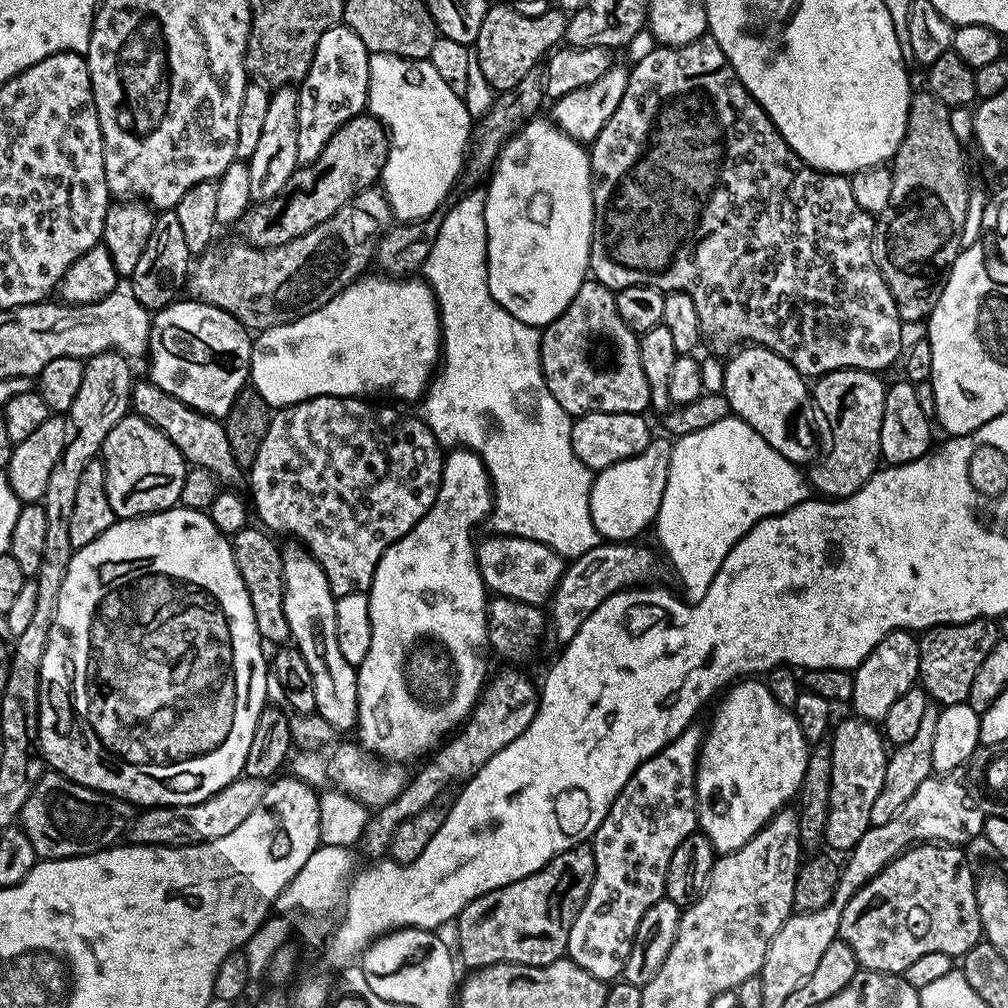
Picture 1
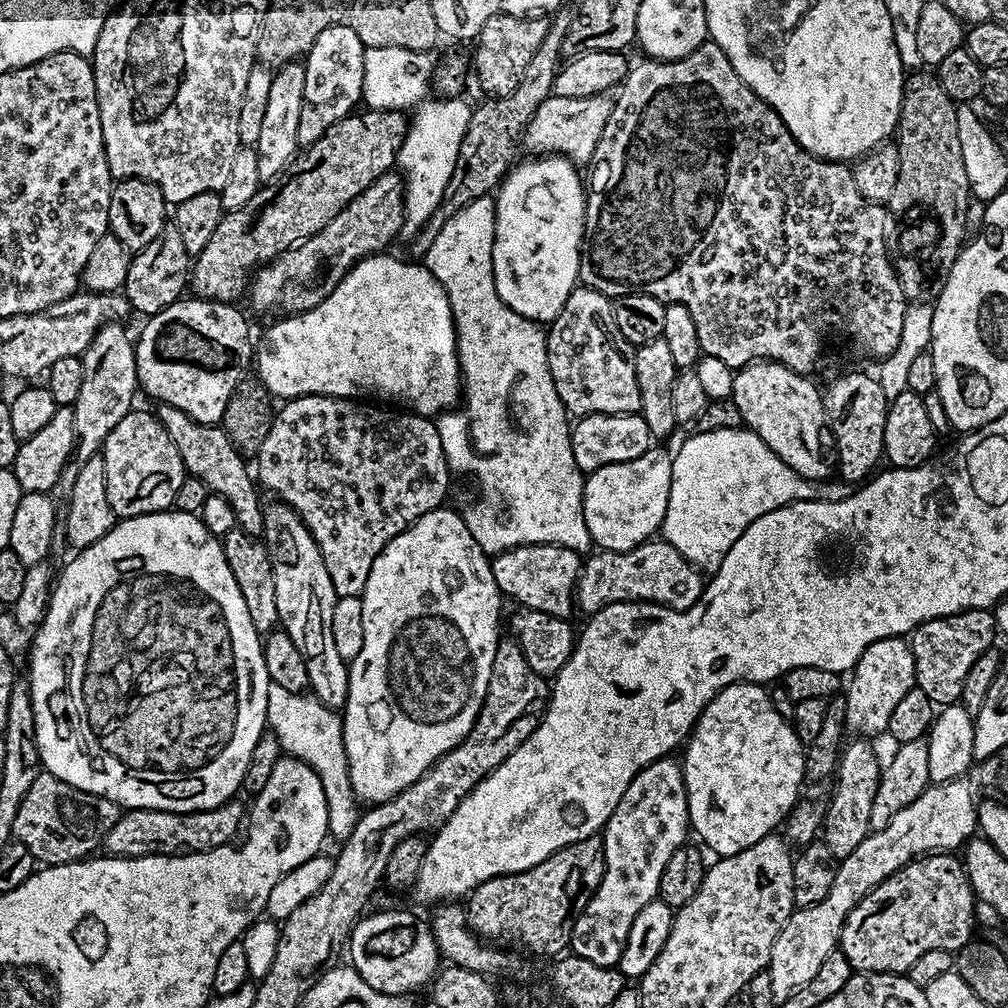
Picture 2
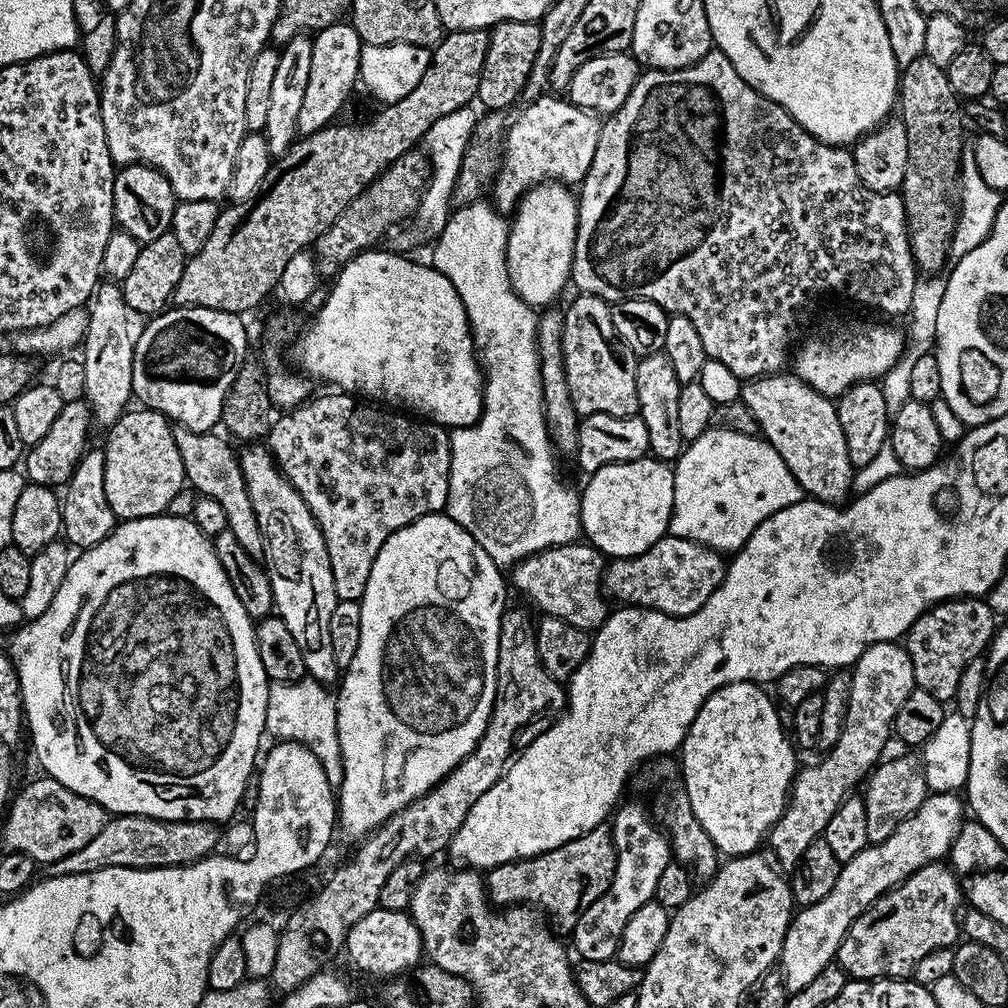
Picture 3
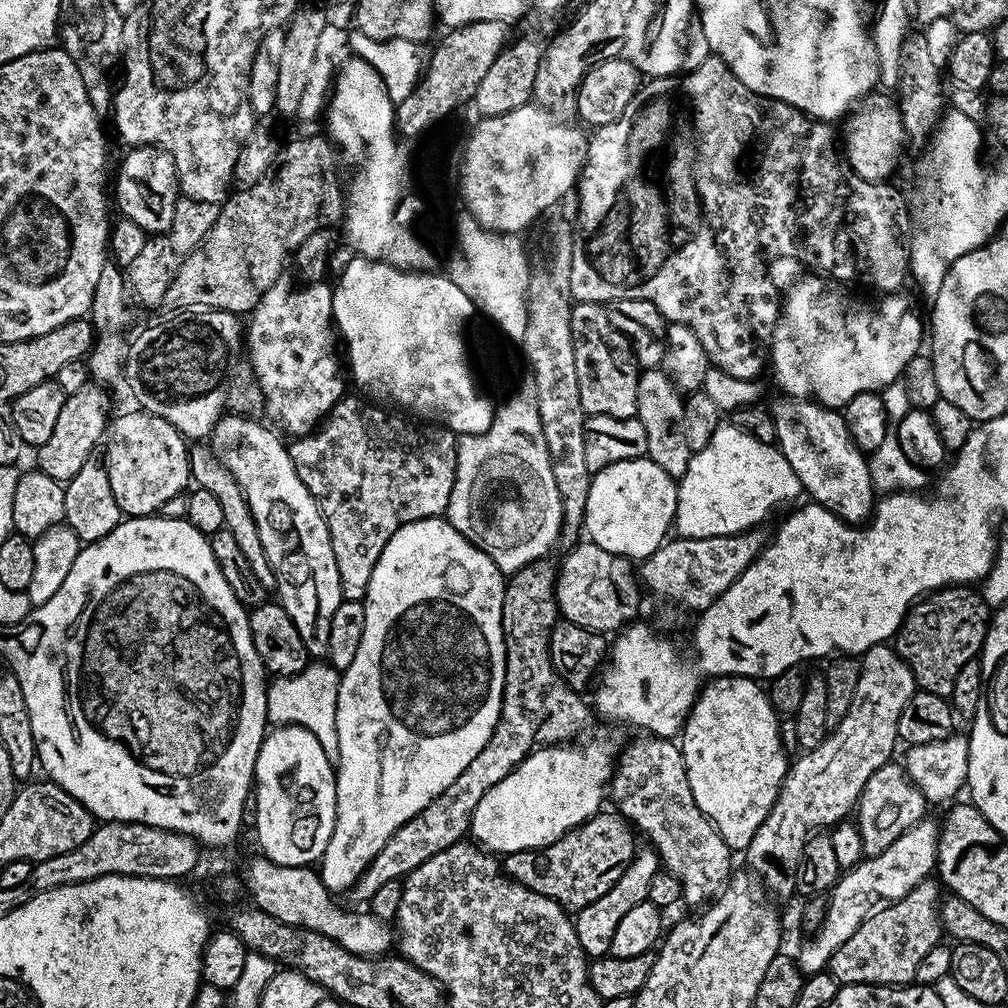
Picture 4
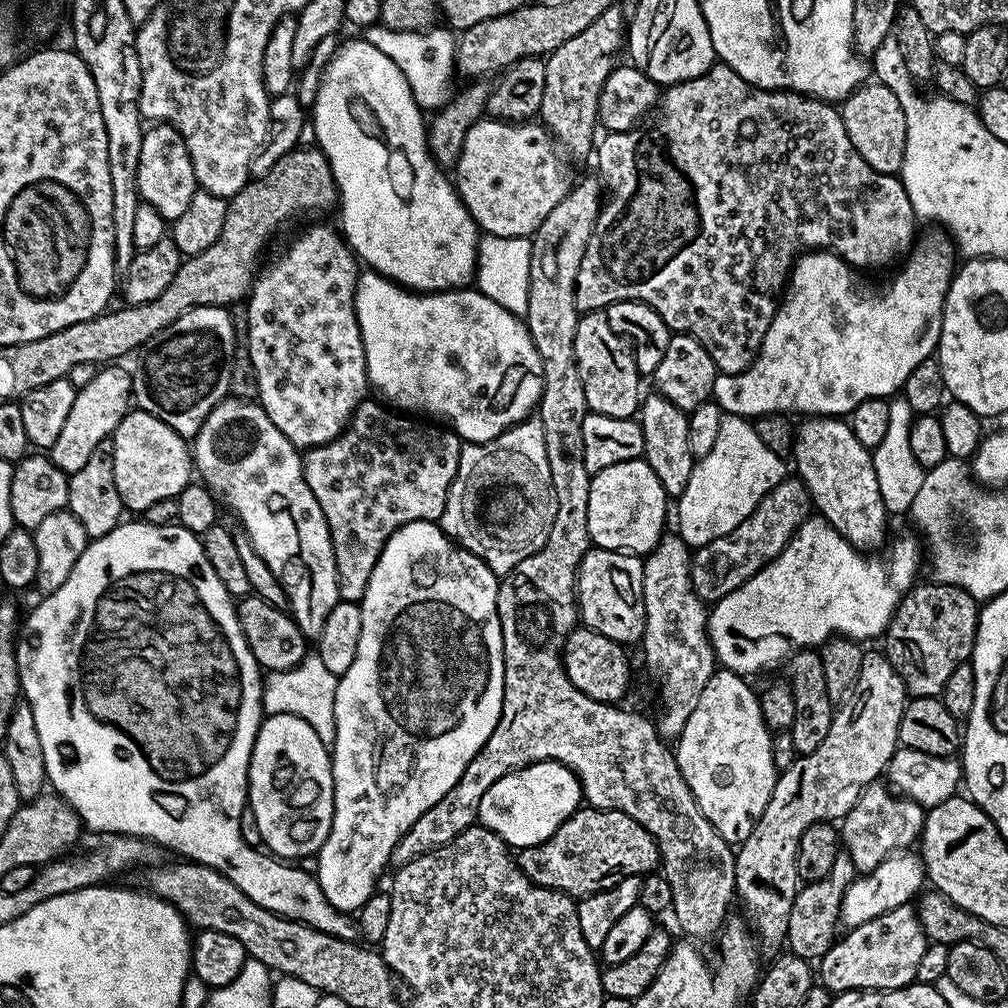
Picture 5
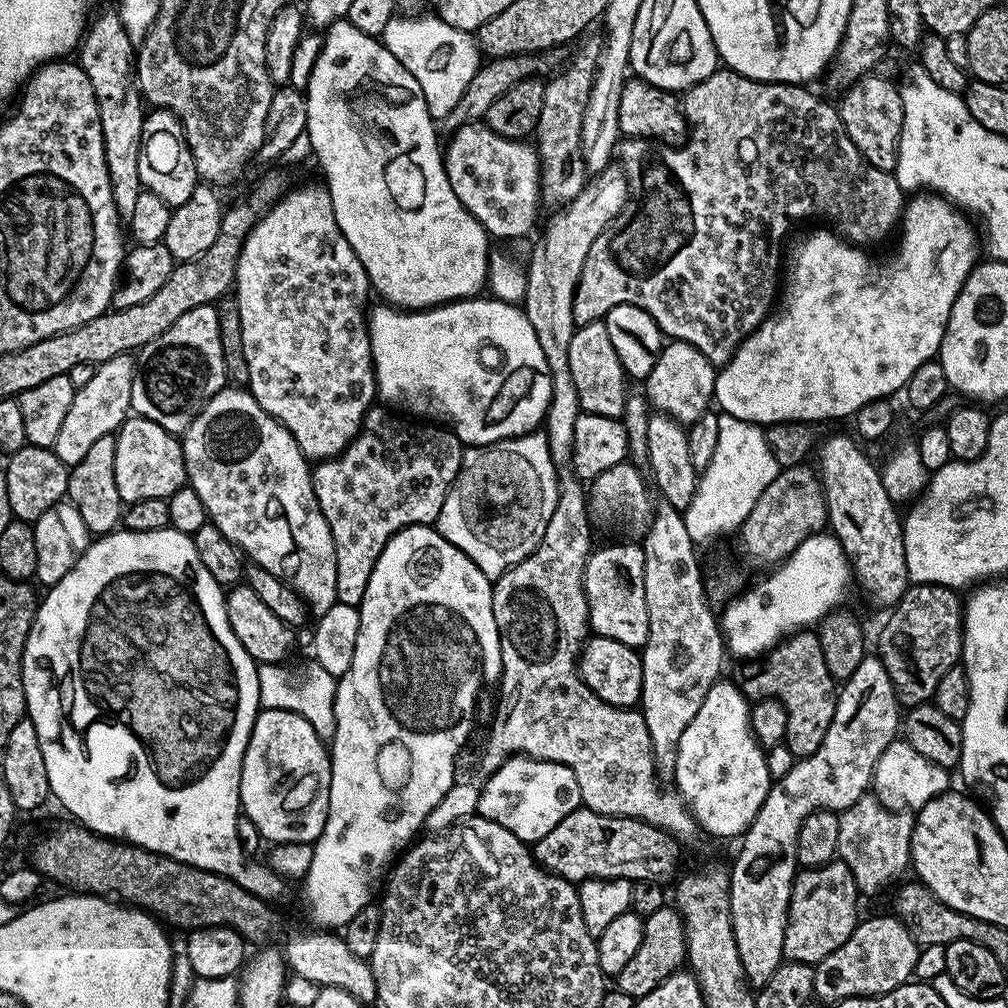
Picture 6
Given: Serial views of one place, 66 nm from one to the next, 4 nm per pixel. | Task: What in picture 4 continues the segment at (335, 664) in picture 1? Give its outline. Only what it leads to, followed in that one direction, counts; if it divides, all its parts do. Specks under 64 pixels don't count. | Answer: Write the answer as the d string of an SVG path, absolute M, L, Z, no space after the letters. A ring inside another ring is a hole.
M225 414L214 426L210 447L222 466L234 476L238 486L244 491L244 497L260 531L266 558L270 562L272 573L276 575L274 592L275 595L280 595L277 596L278 603L284 607L286 614L290 614L294 626L298 626L298 634L302 634L304 650L309 657L324 658L327 657L330 642L330 618L344 599L338 578L338 562L334 562L334 550L324 515L321 514L310 490L306 490L306 486L298 478L285 441L280 441L266 425L259 424L260 422L251 416Z

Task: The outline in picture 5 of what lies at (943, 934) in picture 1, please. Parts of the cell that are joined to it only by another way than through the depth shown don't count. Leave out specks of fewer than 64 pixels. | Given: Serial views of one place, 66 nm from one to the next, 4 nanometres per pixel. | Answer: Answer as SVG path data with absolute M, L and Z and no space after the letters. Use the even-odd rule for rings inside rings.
M911 903L903 904L870 922L862 922L862 926L847 929L832 945L828 953L821 956L818 961L819 987L833 994L885 992L891 988L905 988L915 981L918 974L918 961L922 958L922 954L926 954L929 943L928 935L922 930L916 917L915 907Z

